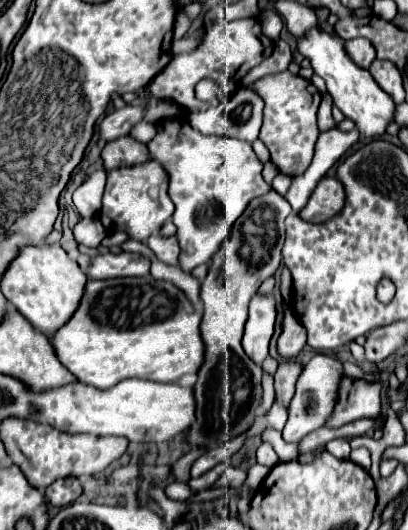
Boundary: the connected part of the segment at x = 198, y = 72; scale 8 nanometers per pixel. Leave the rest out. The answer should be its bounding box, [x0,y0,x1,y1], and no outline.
[150,18,272,112]

